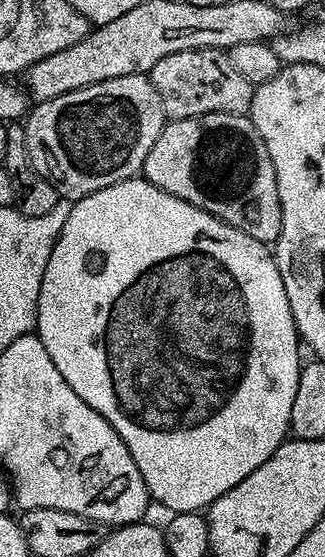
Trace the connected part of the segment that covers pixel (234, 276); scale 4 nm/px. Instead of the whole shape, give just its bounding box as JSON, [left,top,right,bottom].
[35,177,303,513]

